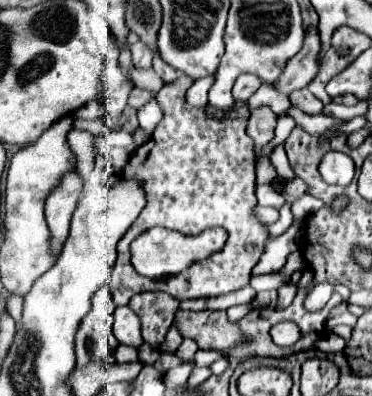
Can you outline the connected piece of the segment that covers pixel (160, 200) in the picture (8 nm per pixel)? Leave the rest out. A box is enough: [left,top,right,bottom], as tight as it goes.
[109,74,267,306]

